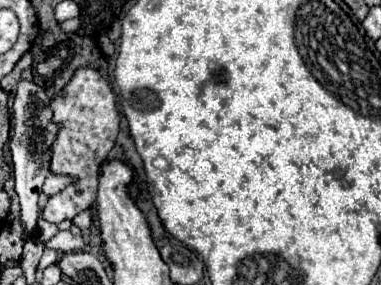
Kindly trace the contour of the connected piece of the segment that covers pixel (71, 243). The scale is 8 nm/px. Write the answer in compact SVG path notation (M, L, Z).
M57 231L55 237L51 237L45 247L61 251L61 253L69 253L69 251L81 251L83 249L83 237L81 235L73 235L71 231Z

